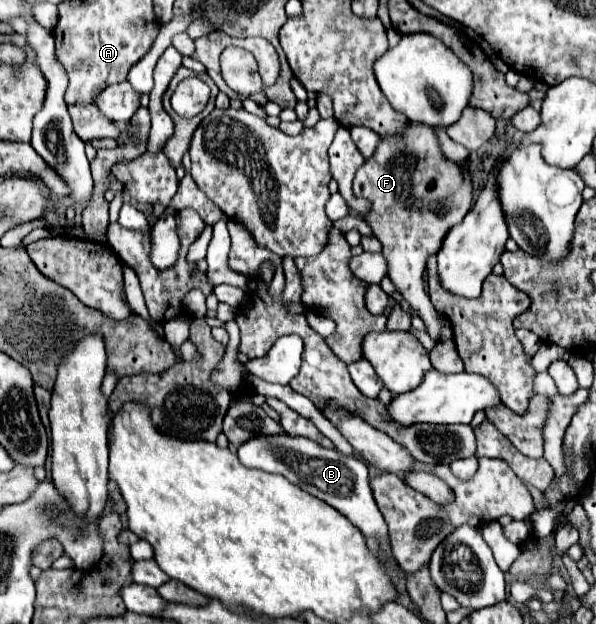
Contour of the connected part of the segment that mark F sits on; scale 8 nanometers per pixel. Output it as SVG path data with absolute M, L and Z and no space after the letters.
M412 122L402 136L382 140L376 154L360 166L354 178L354 196L366 198L372 204L364 220L382 242L388 276L410 308L422 318L434 342L440 338L442 324L424 290L426 260L440 250L446 232L472 208L472 182L460 174L462 170L456 164L438 148L434 128Z

